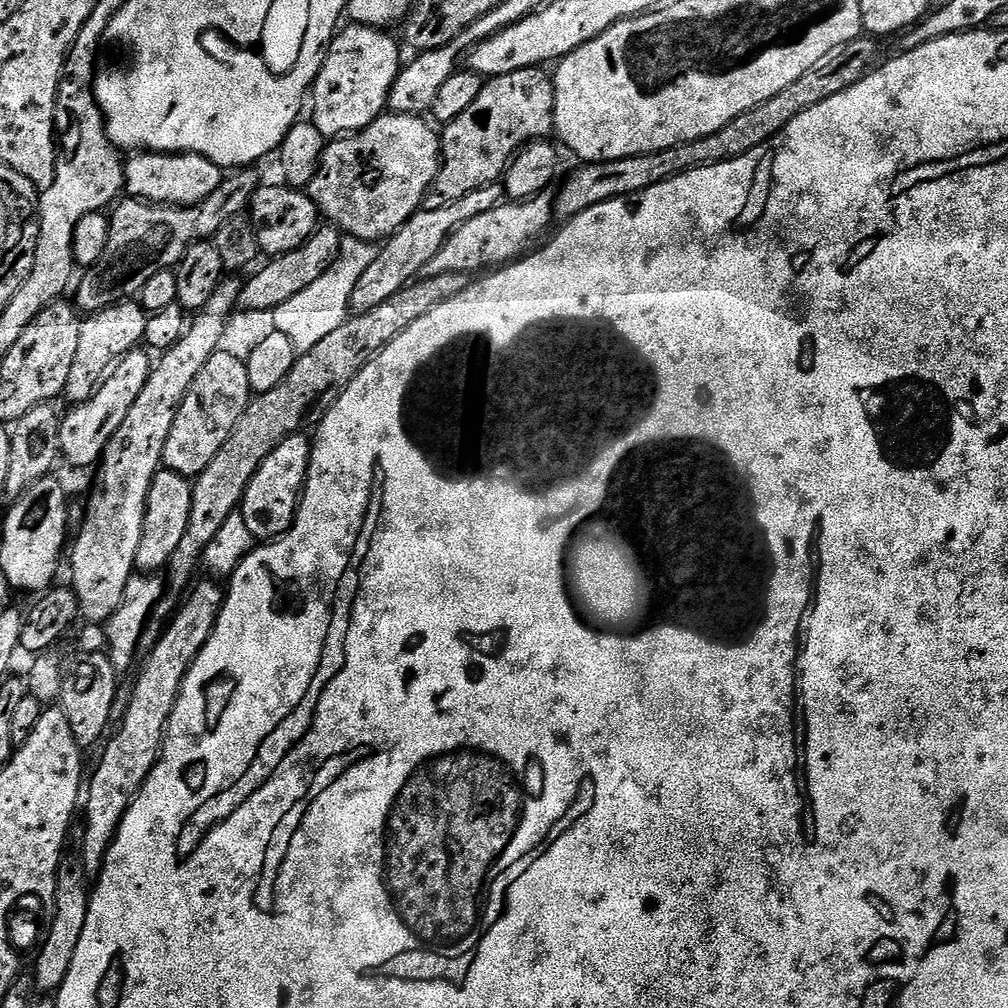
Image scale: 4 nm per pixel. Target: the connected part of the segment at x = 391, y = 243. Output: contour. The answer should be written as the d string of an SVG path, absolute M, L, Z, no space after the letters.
M499 183L474 190L466 194L466 198L458 198L445 208L424 208L415 212L407 222L379 245L374 262L362 273L358 286L354 286L354 294L350 303L353 313L359 314L374 310L374 306L382 306L386 298L394 298L417 279L427 269L430 258L442 250L446 238L462 222L470 222L470 218L478 218L478 214L486 214L486 210L494 210L505 199L506 193Z

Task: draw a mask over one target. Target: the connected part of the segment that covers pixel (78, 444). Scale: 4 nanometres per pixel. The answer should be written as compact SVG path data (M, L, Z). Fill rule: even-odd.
M137 350L126 354L122 362L106 378L106 382L86 402L69 407L63 413L60 421L60 455L63 463L73 464L76 468L88 468L99 465L110 438L122 426L126 414L130 414L130 406L142 394L142 386L146 386L148 376L154 367L153 361L148 361L149 353ZM145 352L145 353L144 353ZM92 464L92 465L91 465Z

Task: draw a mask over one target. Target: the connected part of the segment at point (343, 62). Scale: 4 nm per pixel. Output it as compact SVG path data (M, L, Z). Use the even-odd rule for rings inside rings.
M349 23L341 27L332 39L328 47L326 62L322 70L316 76L310 89L310 108L312 104L311 123L318 126L318 130L325 138L347 136L353 132L361 132L370 122L374 122L379 116L385 115L388 108L388 95L392 92L394 82L398 78L402 67L400 60L400 48L392 36L387 36L387 31L368 24Z

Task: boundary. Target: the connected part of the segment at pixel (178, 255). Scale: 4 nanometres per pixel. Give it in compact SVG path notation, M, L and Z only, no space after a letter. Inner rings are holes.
M248 166L225 175L218 190L214 190L214 194L200 204L165 206L139 198L121 199L108 216L110 242L106 242L102 258L98 258L95 266L83 273L80 285L79 280L75 285L74 303L77 309L91 314L121 304L123 300L139 297L142 286L146 286L154 274L175 269L191 244L211 241L222 222L241 215L251 205L253 194L262 186L262 179L256 170Z

